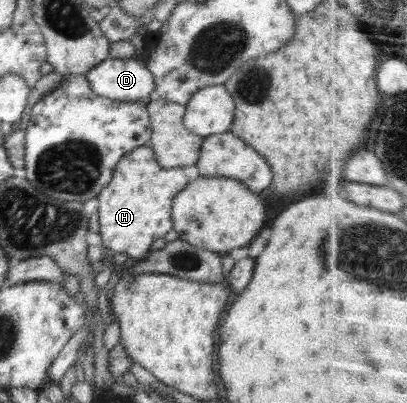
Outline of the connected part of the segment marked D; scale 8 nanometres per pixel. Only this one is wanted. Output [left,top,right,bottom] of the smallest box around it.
[84,56,155,102]

